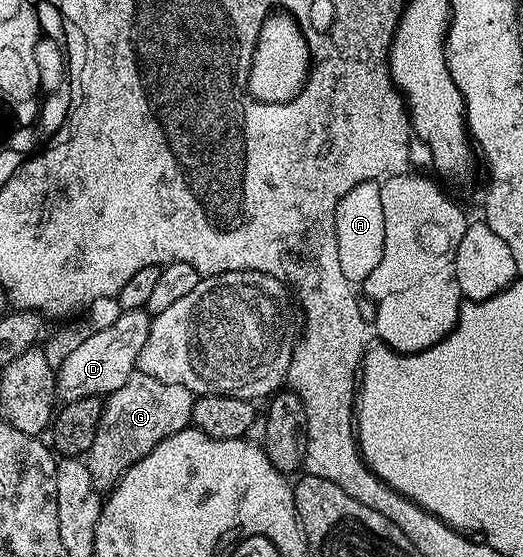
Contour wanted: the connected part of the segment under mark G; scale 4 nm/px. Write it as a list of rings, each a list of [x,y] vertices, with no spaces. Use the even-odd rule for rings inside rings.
[[[134,372],[123,388],[108,395],[101,407],[95,440],[84,459],[97,491],[112,490],[127,468],[143,460],[143,456],[147,456],[155,444],[186,429],[193,421],[194,397],[187,388],[183,388],[183,384],[163,384],[163,380],[155,380],[155,376],[140,372]]]

